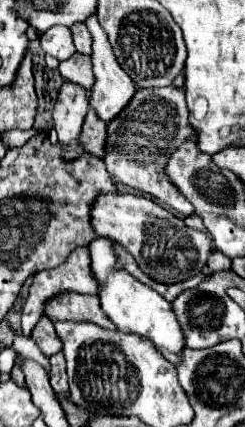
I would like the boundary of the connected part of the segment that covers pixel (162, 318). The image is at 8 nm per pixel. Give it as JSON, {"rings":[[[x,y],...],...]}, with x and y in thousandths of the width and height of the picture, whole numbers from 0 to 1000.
{"rings":[[[396,555],[371,574],[371,625],[380,639],[412,667],[404,677],[404,700],[412,700],[412,719],[437,733],[437,742],[478,761],[486,775],[502,780],[543,780],[567,789],[592,789],[608,799],[624,799],[633,817],[706,855],[739,850],[739,827],[755,817],[755,789],[747,789],[747,770],[722,752],[722,738],[698,719],[690,705],[673,705],[641,681],[608,677],[600,667],[584,667],[576,658],[559,658],[551,649],[535,649],[518,635],[502,630],[469,630],[478,602],[461,593],[461,564]]]}

